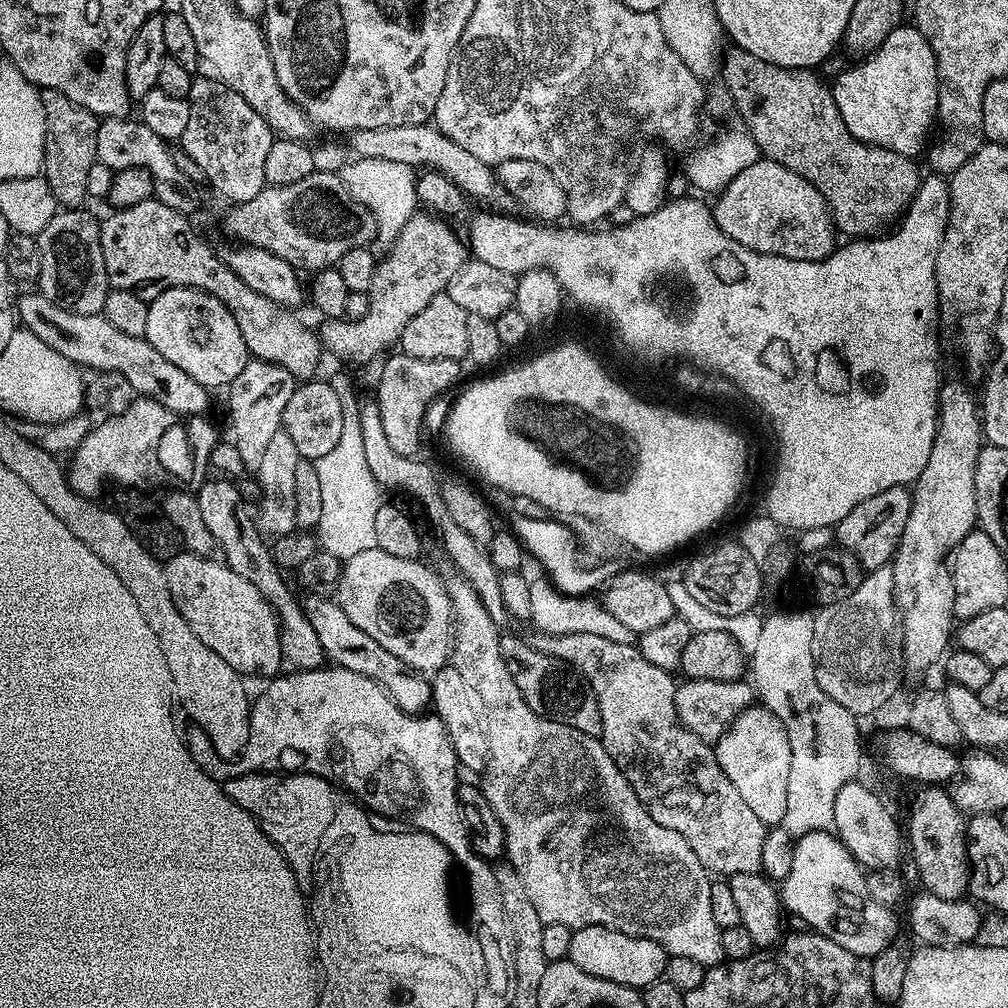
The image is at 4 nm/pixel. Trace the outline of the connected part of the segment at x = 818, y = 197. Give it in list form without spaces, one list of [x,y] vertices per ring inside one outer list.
[[[757,158],[722,189],[718,199],[714,204],[716,225],[750,250],[791,260],[825,260],[838,247],[838,232],[822,194],[778,162]]]

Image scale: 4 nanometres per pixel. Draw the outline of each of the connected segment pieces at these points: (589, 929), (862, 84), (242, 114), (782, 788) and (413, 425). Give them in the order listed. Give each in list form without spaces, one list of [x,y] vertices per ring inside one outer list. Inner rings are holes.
[[[586,926],[573,931],[567,959],[572,960],[574,966],[578,966],[578,970],[586,974],[594,974],[594,978],[643,990],[663,977],[666,953],[661,944],[650,938],[622,934],[606,926]]]
[[[901,26],[863,59],[861,64],[846,69],[830,84],[842,122],[846,122],[854,138],[889,148],[903,156],[919,157],[919,152],[921,155],[925,151],[926,141],[938,120],[936,107],[940,75],[930,42],[915,26]]]
[[[209,75],[195,77],[187,96],[189,104],[189,122],[186,123],[184,136],[204,136],[204,149],[198,152],[201,166],[207,172],[207,179],[226,199],[241,204],[266,187],[264,171],[266,154],[274,139],[272,129],[255,112],[246,99],[240,97],[220,81]]]
[[[753,706],[742,713],[714,746],[718,766],[734,782],[734,790],[742,794],[746,806],[762,818],[766,826],[783,825],[786,814],[786,786],[790,786],[790,738],[783,719],[771,712],[771,707]]]
[[[423,354],[416,356],[392,356],[384,364],[384,369],[380,372],[380,381],[376,384],[376,397],[374,403],[382,418],[382,430],[386,430],[386,438],[390,446],[403,456],[419,457],[420,447],[424,444],[424,415],[428,412],[428,407],[455,382],[460,376],[461,361],[442,358],[441,360],[430,360]]]

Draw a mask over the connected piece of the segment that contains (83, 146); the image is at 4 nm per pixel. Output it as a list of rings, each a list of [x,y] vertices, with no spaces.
[[[43,88],[40,91],[40,97],[45,107],[49,109],[49,116],[46,128],[46,138],[44,139],[44,177],[52,186],[55,198],[59,205],[65,207],[77,207],[82,204],[82,200],[87,197],[86,177],[90,166],[97,163],[96,158],[96,134],[99,119],[92,112],[70,102],[65,95],[56,90]]]

